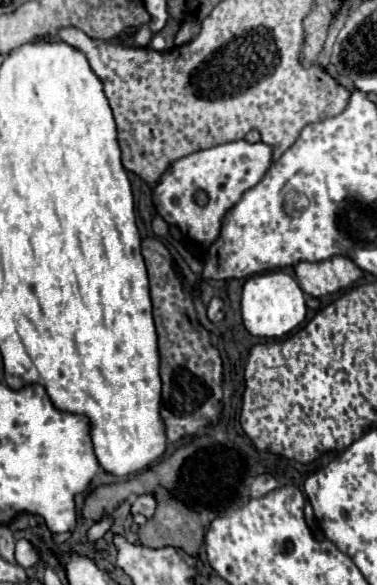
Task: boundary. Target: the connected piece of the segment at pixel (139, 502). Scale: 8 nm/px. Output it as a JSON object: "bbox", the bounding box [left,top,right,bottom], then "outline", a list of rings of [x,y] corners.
{"bbox":[133,495,157,519],"outline":[[[141,495],[141,497],[137,497],[133,501],[133,513],[141,513],[141,515],[145,515],[149,519],[155,513],[155,505],[157,503],[155,503],[153,495]]]}

